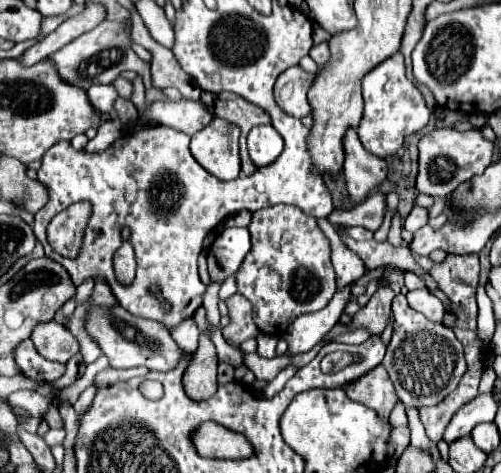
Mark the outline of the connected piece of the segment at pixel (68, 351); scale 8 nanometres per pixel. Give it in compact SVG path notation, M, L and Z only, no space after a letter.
M49 321L41 327L35 327L31 341L37 353L51 361L69 361L79 351L79 343L73 333L57 321Z

